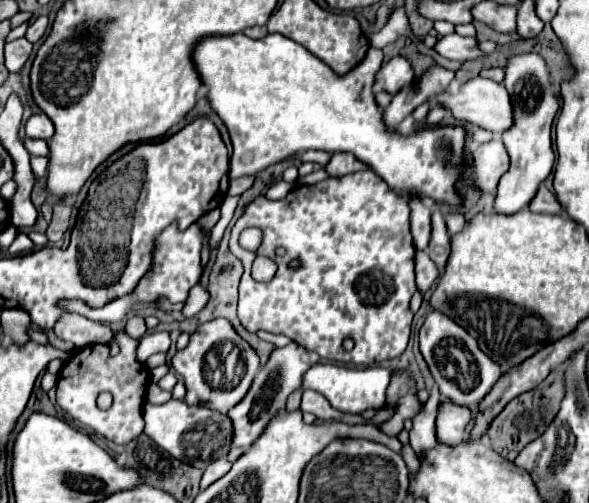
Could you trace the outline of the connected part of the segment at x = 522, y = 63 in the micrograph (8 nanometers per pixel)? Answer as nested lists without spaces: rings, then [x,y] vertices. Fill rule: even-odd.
[[[515,55],[507,61],[505,69],[505,87],[513,95],[513,109],[517,115],[517,123],[503,133],[503,143],[511,157],[509,171],[499,181],[499,191],[495,197],[495,213],[515,215],[521,209],[527,209],[537,193],[537,187],[547,179],[553,169],[555,153],[551,147],[551,125],[555,113],[559,109],[557,97],[549,91],[549,73],[545,61],[535,55]]]

